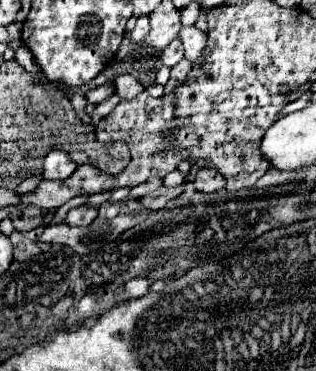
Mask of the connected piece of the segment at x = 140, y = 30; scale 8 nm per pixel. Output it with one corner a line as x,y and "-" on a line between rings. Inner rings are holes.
141,16
137,18
137,26
131,30
131,34
127,34
127,38
135,44
139,44
141,40
145,40
145,36
149,34
149,18
147,16

